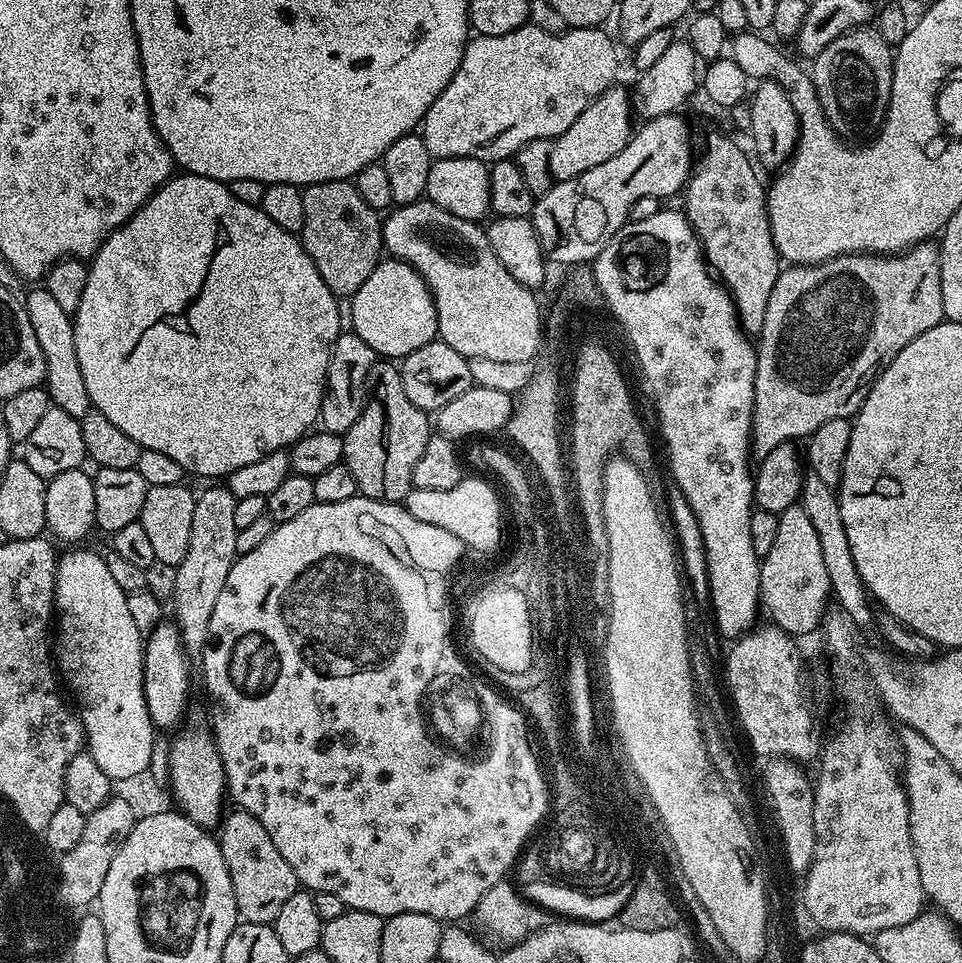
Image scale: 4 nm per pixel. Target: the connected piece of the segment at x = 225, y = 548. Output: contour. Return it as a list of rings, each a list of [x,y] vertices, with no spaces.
[[[226,486],[208,488],[197,495],[194,506],[194,523],[190,525],[190,542],[180,564],[175,565],[176,577],[172,580],[172,612],[174,623],[180,630],[180,641],[189,653],[203,653],[208,643],[210,614],[214,614],[214,602],[226,586],[226,578],[236,561],[236,534],[234,506],[236,495]]]

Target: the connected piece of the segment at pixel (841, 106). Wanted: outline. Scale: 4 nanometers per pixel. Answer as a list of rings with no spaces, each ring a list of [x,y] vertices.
[[[865,26],[839,36],[826,50],[822,50],[810,64],[812,87],[820,99],[820,110],[833,129],[847,124],[884,123],[892,89],[893,45],[887,44],[875,27]]]

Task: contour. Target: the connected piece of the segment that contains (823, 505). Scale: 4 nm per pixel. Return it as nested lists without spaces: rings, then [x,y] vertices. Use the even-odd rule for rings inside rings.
[[[809,471],[804,477],[804,485],[800,488],[800,499],[798,501],[801,508],[806,510],[806,514],[810,517],[811,524],[814,525],[814,531],[818,533],[818,542],[822,546],[822,562],[826,562],[826,574],[830,574],[830,586],[832,587],[832,596],[840,602],[839,609],[846,613],[849,618],[857,625],[860,624],[864,628],[873,627],[874,616],[872,620],[873,603],[867,593],[867,589],[862,582],[862,578],[858,574],[858,570],[854,566],[854,558],[850,554],[850,542],[846,538],[846,526],[842,526],[842,510],[840,509],[840,498],[837,489],[833,485],[822,482],[822,478],[818,478],[818,474]]]

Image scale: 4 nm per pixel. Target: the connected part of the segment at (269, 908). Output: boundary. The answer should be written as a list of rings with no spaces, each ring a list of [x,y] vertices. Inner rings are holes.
[[[243,810],[229,811],[223,817],[218,828],[218,839],[222,858],[226,858],[226,870],[230,870],[230,882],[234,886],[234,902],[239,919],[246,924],[272,924],[278,918],[278,910],[282,910],[282,905],[290,899],[290,894],[298,890],[298,881],[290,862],[286,862],[286,858],[278,854],[278,846],[274,846],[270,834],[266,834],[266,826],[262,826],[262,822],[254,818],[254,814]]]

